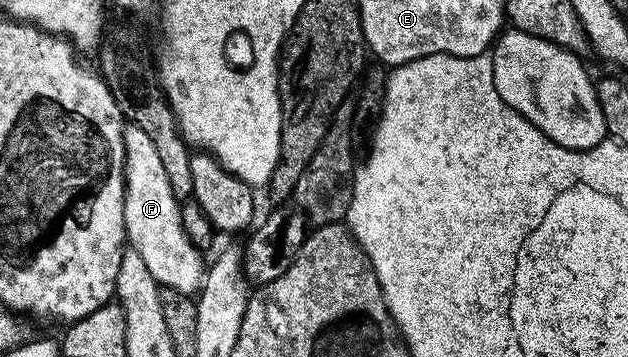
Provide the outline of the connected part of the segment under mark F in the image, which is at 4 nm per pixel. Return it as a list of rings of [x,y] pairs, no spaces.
[[[127,127],[126,138],[126,238],[129,247],[152,270],[152,278],[166,290],[187,298],[201,293],[204,285],[202,256],[194,249],[182,225],[180,201],[172,194],[168,174],[148,134],[139,128]]]

